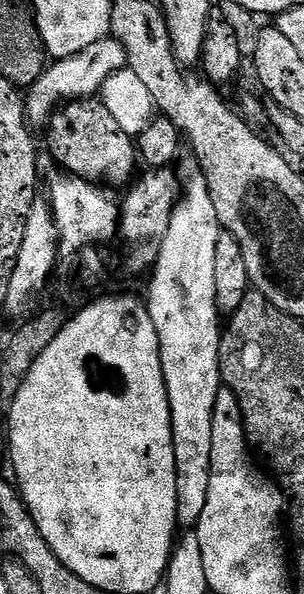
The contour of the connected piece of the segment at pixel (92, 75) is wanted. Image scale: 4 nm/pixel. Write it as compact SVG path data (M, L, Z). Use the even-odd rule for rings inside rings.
M113 37L92 43L78 55L55 60L48 68L45 68L43 75L29 86L25 94L25 117L31 126L45 126L52 114L59 108L60 103L97 96L103 89L106 79L118 70L127 68L127 64L128 56L125 48Z

